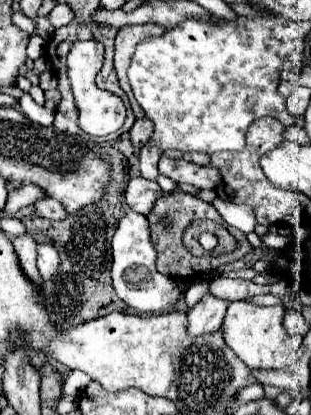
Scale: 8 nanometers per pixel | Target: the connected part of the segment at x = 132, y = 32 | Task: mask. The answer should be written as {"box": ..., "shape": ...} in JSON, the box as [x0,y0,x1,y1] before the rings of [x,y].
{"box":[114,23,164,119],"shape":[[[146,23],[146,25],[130,25],[130,27],[122,27],[116,35],[116,41],[114,41],[114,47],[116,47],[116,55],[114,55],[114,69],[118,73],[118,79],[120,79],[120,87],[124,89],[124,93],[128,95],[130,99],[130,105],[134,109],[134,115],[136,119],[142,119],[146,117],[142,107],[138,105],[138,101],[134,99],[134,93],[132,93],[132,87],[128,83],[128,77],[126,77],[126,71],[128,71],[128,65],[130,65],[130,59],[134,55],[134,47],[138,41],[150,37],[150,35],[160,35],[164,29],[160,25],[154,25],[154,23]]]}

